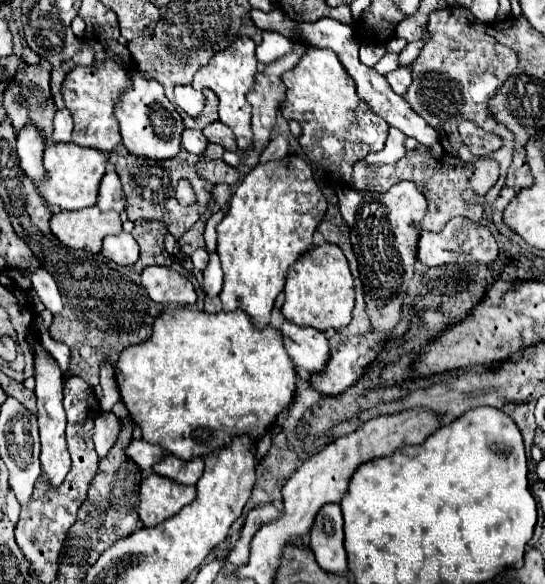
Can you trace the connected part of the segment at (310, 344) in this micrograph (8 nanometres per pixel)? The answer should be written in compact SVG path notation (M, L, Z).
M284 320L278 330L282 332L284 348L286 348L288 356L292 358L292 362L296 362L296 366L306 368L312 374L326 366L328 340L322 332L318 332L318 330L306 332L306 328L296 326L288 320Z

